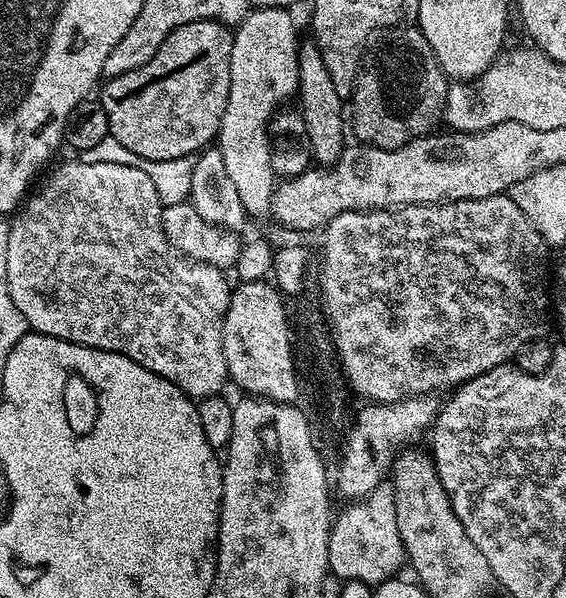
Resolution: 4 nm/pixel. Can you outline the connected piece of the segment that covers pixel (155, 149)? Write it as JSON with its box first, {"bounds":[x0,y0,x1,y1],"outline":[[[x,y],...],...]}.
{"bounds":[99,20,234,160],"outline":[[[200,20],[179,26],[155,50],[155,58],[127,74],[119,74],[104,81],[99,103],[107,110],[109,135],[114,136],[133,154],[151,160],[192,157],[218,139],[223,112],[227,107],[230,89],[230,62],[234,33],[218,20]]]}

